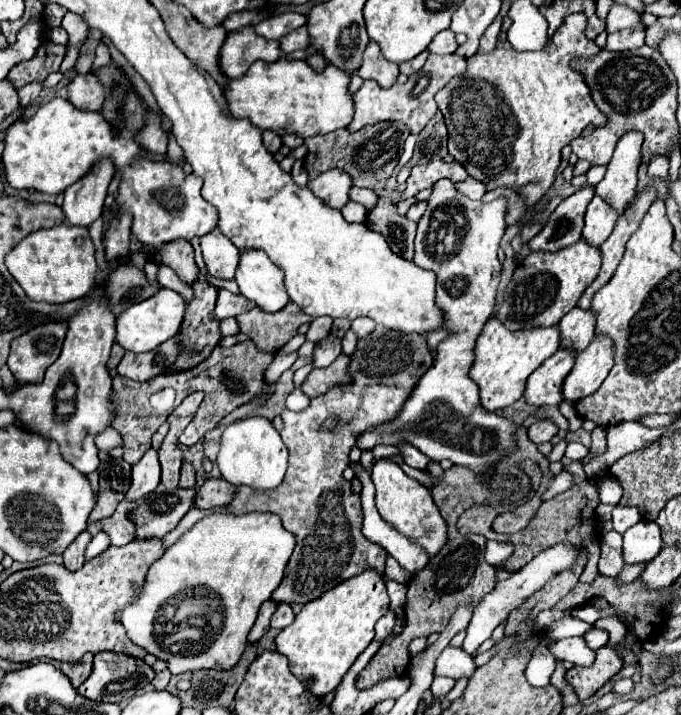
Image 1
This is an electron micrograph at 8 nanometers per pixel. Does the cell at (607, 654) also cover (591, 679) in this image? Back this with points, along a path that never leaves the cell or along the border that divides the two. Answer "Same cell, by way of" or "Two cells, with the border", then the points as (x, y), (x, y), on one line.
Same cell, by way of (595, 667)

